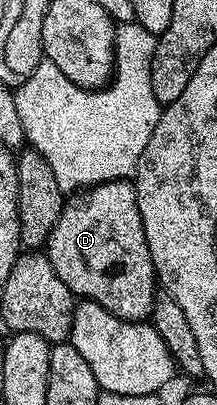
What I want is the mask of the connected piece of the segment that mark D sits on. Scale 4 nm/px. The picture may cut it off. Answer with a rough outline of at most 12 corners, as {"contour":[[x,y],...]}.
{"contour":[[130,180],[68,196],[45,252],[76,298],[150,318]]}

